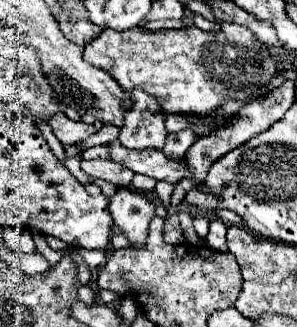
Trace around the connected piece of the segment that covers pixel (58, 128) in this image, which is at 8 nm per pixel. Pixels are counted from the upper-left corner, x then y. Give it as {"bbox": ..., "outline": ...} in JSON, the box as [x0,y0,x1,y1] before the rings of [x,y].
{"bbox":[48,114,94,146],"outline":[[[58,114],[58,116],[50,118],[48,124],[52,126],[52,132],[62,142],[62,146],[70,146],[70,144],[84,142],[86,138],[90,138],[94,134],[94,126],[92,124],[74,122],[74,120],[66,118],[64,114]]]}

